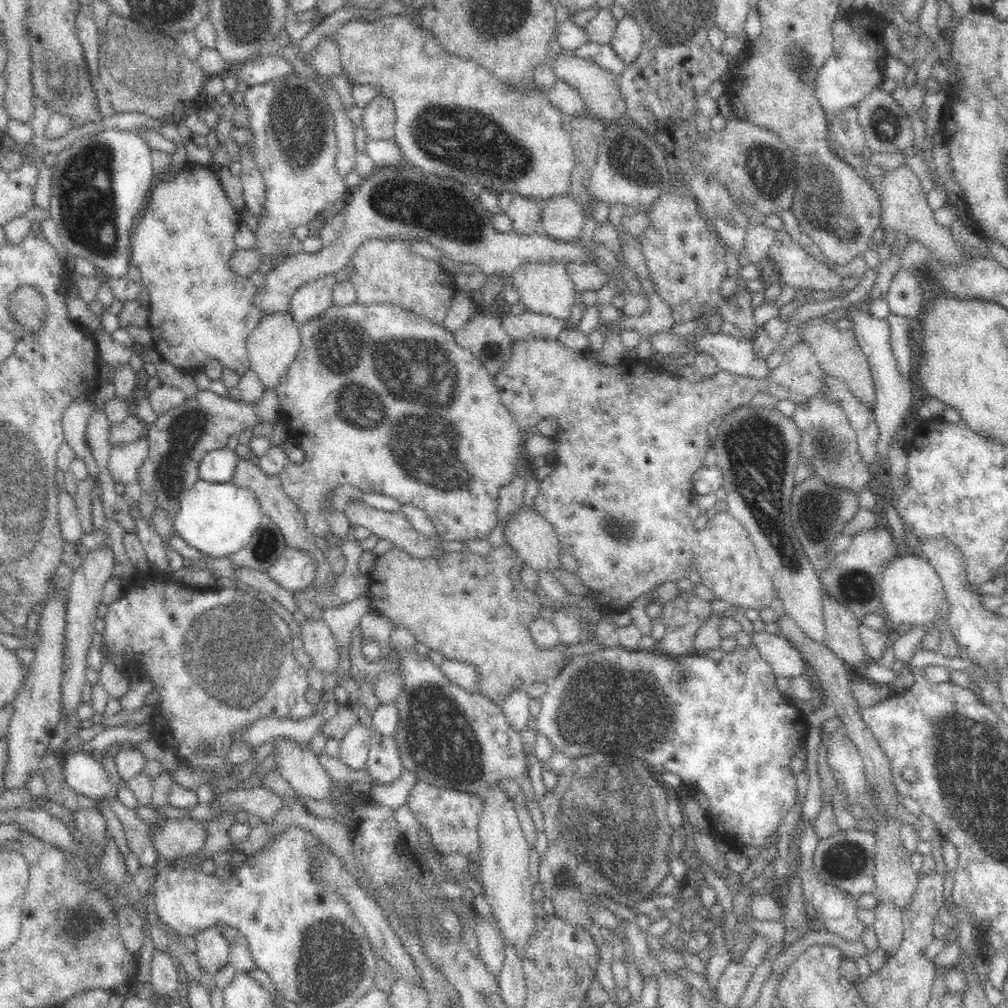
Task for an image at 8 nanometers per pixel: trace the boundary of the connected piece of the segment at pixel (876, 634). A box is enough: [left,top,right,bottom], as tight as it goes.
[860,623,915,665]

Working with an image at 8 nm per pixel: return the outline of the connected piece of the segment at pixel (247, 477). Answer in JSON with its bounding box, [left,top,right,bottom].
[231,455,336,587]

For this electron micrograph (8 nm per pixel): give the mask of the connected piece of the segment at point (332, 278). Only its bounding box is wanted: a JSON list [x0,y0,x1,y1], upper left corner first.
[289,273,338,324]

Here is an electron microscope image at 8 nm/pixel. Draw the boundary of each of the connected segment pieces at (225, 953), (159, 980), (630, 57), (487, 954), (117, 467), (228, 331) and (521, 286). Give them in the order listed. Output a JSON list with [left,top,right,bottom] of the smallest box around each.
[[193,926,230,978],[150,948,178,996],[612,16,643,64],[474,914,505,981],[107,437,147,485],[129,160,265,375],[511,259,577,319]]

